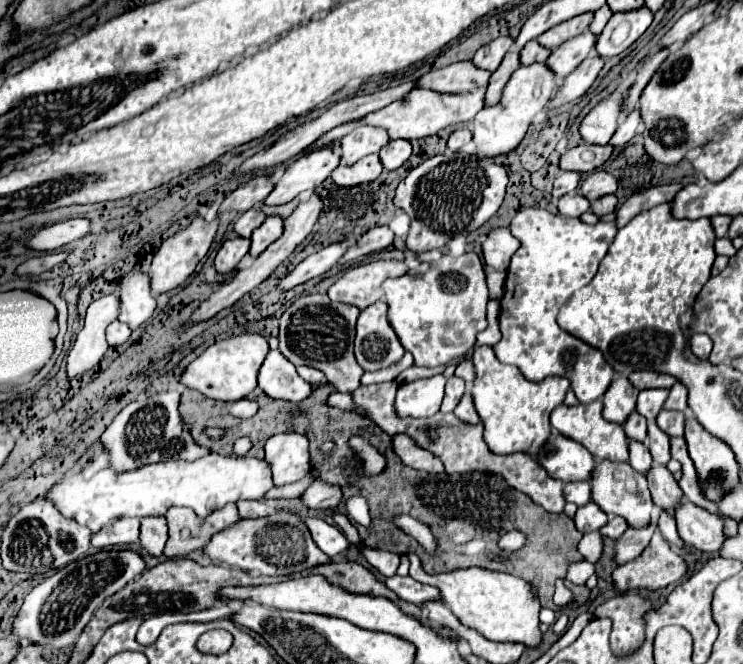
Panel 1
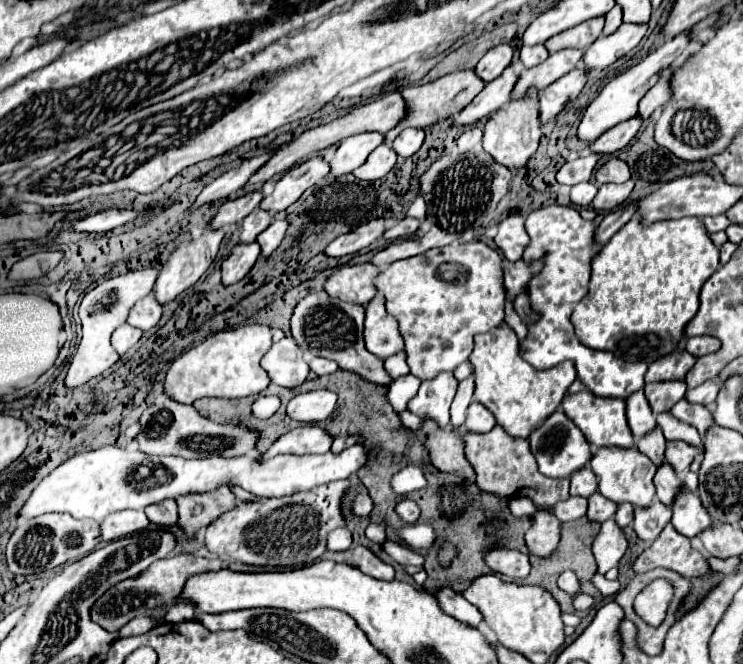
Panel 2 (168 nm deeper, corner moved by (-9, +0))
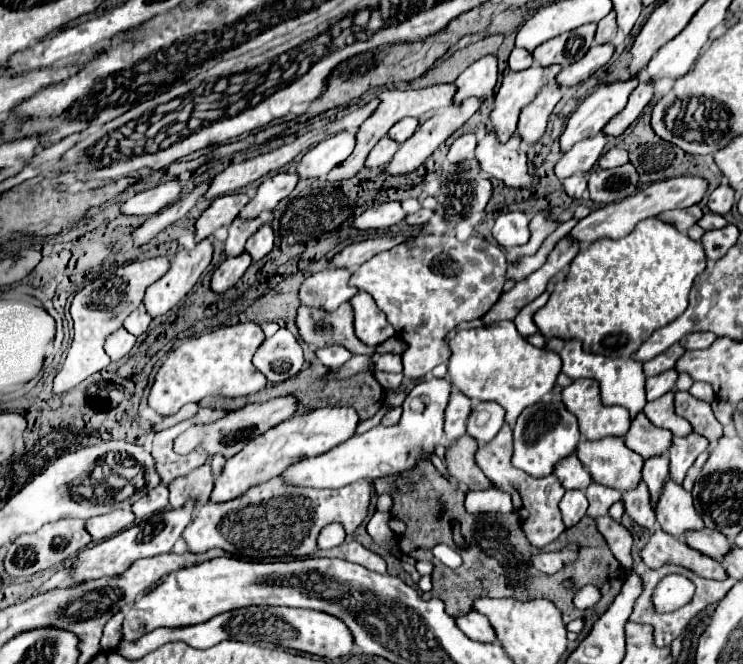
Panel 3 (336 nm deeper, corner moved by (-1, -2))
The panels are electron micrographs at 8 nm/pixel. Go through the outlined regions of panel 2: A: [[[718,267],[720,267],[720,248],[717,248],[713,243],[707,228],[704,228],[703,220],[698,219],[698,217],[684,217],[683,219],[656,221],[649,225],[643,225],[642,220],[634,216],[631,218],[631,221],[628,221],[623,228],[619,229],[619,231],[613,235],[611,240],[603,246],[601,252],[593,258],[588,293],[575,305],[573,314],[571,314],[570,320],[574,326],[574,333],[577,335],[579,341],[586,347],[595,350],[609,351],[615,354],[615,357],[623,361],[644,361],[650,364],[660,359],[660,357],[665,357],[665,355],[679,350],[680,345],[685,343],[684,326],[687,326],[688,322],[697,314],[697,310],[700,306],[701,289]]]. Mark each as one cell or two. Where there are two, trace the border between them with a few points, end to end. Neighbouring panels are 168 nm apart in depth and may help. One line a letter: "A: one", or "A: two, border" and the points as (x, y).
A: one

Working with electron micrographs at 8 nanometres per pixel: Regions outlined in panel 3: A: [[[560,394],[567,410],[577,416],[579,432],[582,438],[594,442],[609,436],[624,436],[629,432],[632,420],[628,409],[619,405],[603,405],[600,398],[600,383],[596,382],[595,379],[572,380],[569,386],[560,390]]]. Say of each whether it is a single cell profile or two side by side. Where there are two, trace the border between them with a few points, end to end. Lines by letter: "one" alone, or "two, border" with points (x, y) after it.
A: one

